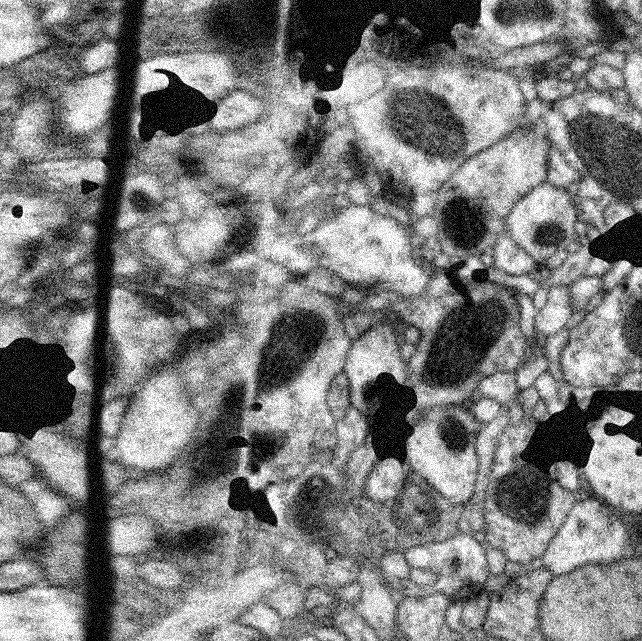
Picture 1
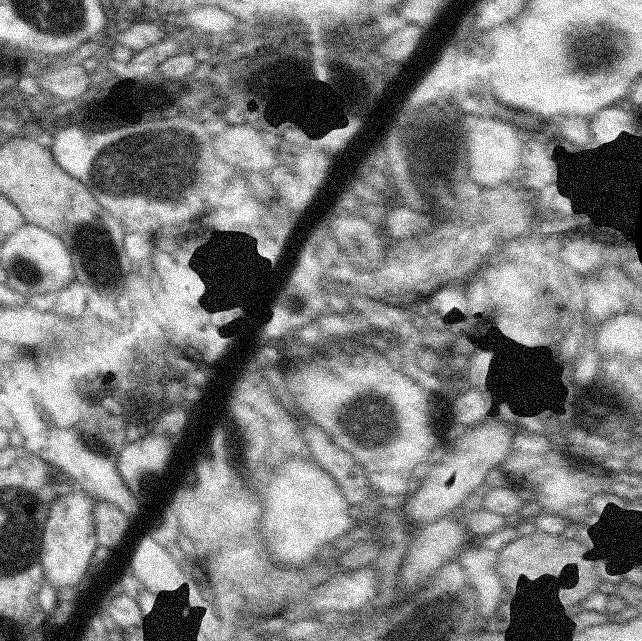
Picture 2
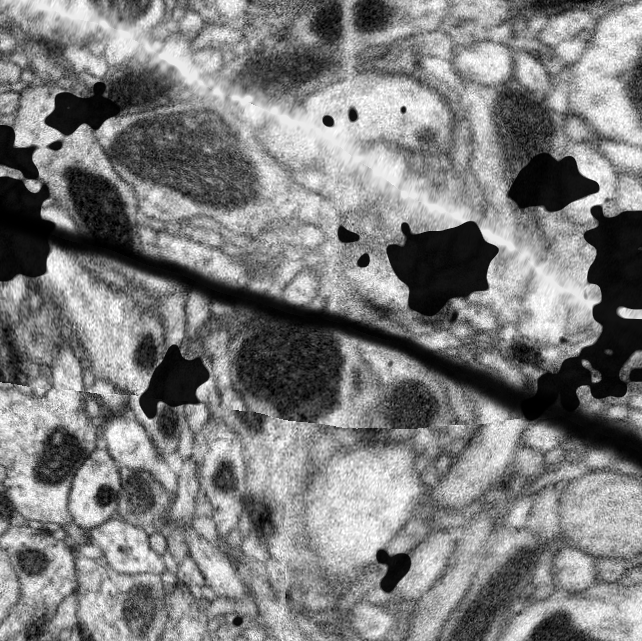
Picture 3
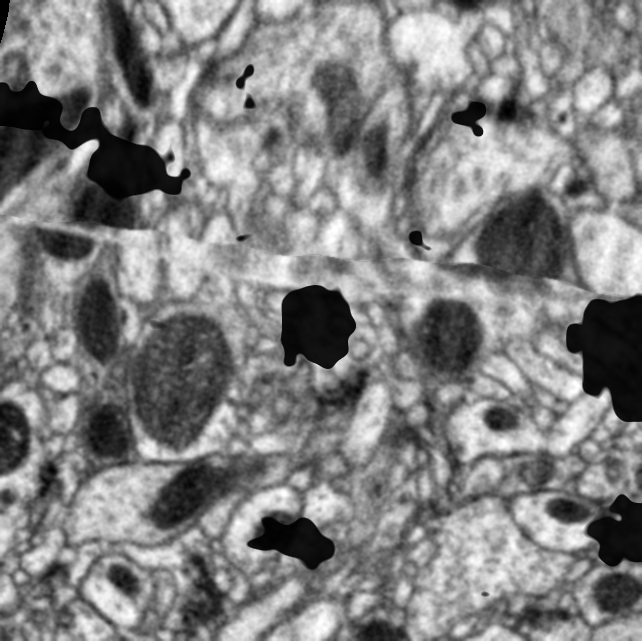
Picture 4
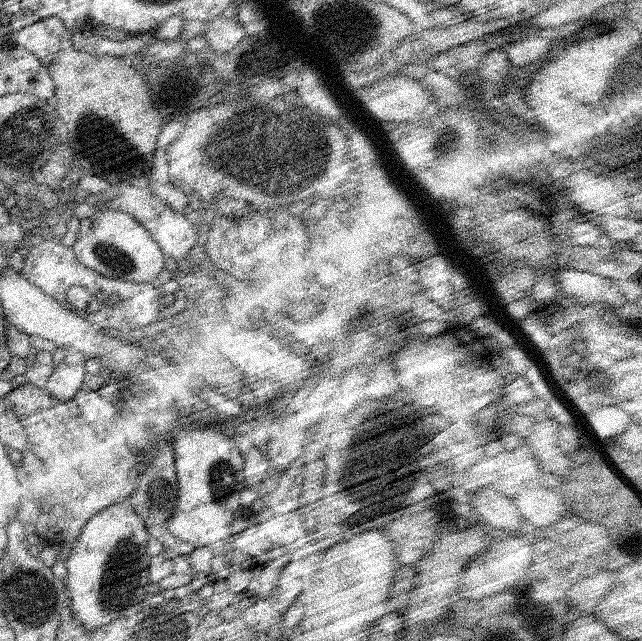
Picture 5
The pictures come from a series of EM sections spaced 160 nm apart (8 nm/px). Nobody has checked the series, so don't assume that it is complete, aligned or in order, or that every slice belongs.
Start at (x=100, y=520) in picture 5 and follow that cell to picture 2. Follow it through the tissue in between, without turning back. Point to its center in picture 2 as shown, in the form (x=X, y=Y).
(x=69, y=538)

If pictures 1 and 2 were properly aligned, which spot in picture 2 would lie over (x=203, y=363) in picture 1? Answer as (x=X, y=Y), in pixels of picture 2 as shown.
(x=268, y=413)

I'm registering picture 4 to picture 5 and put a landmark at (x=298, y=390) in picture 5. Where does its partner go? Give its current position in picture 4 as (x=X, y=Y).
(x=423, y=330)

